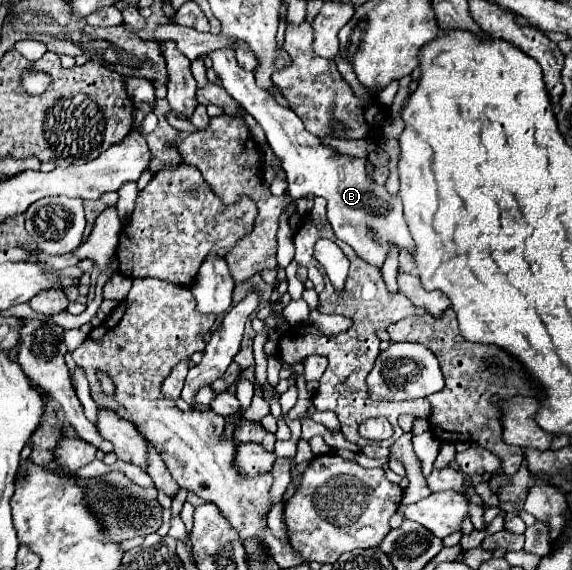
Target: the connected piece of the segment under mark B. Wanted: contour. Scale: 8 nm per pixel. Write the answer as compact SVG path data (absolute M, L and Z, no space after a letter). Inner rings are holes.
M219 48L215 52L209 52L207 58L213 64L215 74L221 78L221 86L259 122L259 126L265 130L267 142L273 148L273 152L281 158L283 168L289 178L289 196L293 202L299 198L305 198L309 194L321 196L327 200L327 220L333 226L337 238L345 240L353 250L369 264L383 266L389 244L395 242L399 248L407 248L413 252L413 238L409 234L409 228L403 218L403 206L399 196L391 196L385 192L385 188L373 184L365 174L365 158L353 158L343 156L335 152L333 148L327 148L319 142L317 136L305 130L299 116L287 108L281 106L269 92L261 90L255 84L253 72L247 72L239 68L235 60L235 52L231 48ZM367 230L373 230L379 236L379 242L371 240L367 236Z

